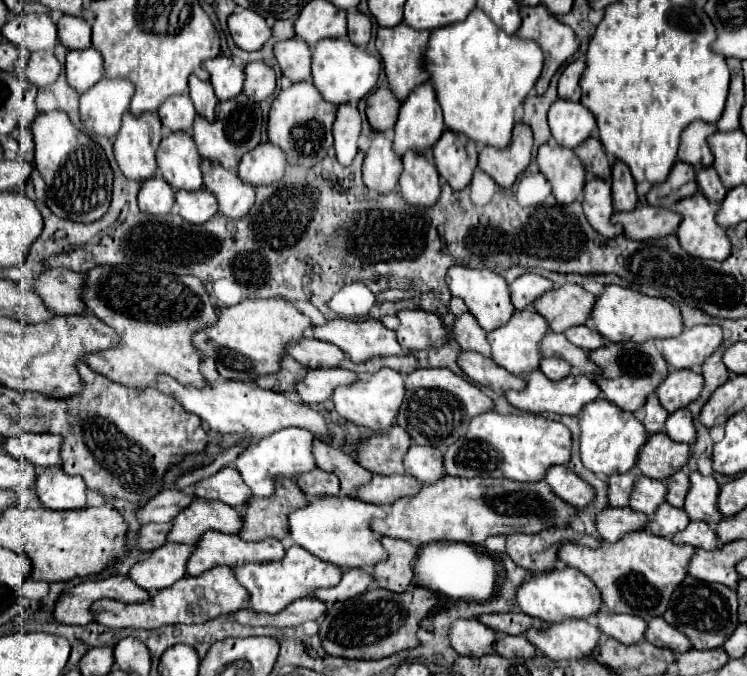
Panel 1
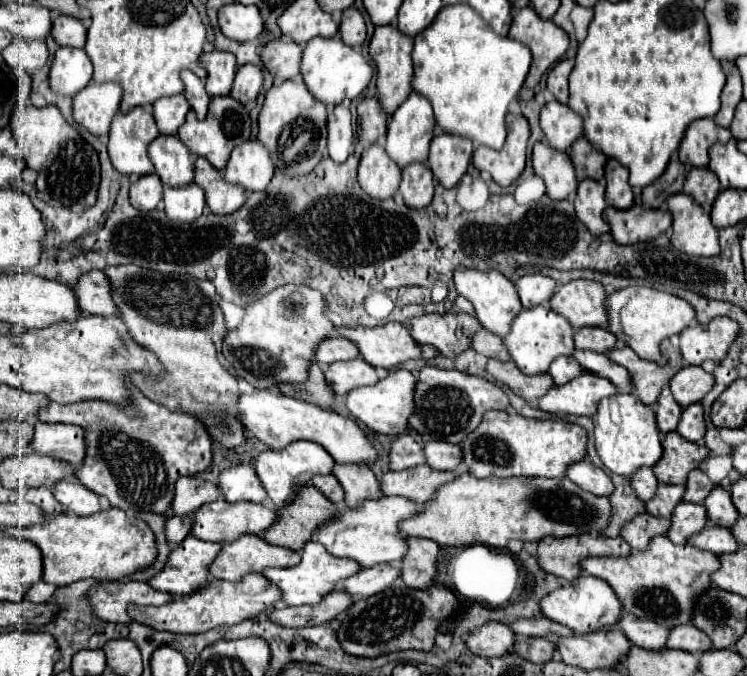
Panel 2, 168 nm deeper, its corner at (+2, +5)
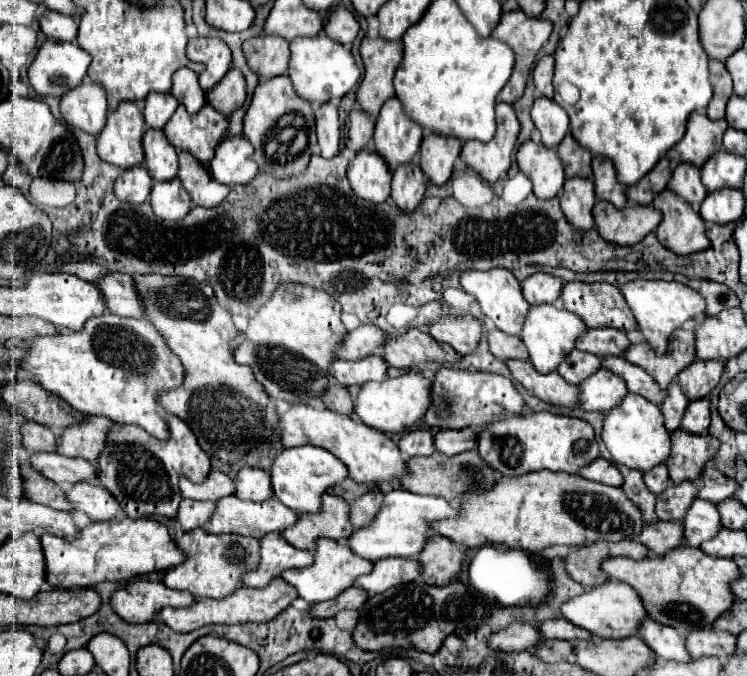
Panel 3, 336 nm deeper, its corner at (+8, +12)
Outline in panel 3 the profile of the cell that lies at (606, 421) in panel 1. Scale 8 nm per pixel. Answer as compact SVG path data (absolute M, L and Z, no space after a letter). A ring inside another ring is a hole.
M628 394L618 408L606 412L602 440L616 464L624 464L642 472L648 472L660 462L664 462L670 456L672 448L670 432L664 426L664 416L660 408L640 394Z

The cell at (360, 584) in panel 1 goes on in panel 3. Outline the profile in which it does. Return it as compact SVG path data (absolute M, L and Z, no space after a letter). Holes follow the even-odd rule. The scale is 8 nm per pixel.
M382 558L374 564L374 570L356 580L356 586L364 588L370 596L382 594L392 586L414 582L420 578L420 562L416 558Z

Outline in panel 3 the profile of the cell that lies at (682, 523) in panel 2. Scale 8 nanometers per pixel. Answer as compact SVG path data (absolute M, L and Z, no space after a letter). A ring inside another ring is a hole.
M696 498L688 510L688 516L684 518L684 528L688 546L698 548L704 540L712 540L722 528L716 504Z

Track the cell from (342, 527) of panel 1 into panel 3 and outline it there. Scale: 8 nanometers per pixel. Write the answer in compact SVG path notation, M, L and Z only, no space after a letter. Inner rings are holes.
M394 488L392 492L384 494L384 506L380 514L376 514L376 518L370 522L370 526L362 530L354 530L354 536L348 538L348 546L352 548L352 552L368 560L378 560L386 556L416 558L424 550L430 538L430 524L440 518L452 518L452 516L458 516L458 508L454 508L444 498L420 496L404 488Z

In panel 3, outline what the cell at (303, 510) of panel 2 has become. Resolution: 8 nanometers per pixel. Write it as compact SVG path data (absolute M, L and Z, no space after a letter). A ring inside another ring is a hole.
M324 494L324 508L320 514L300 514L292 528L286 528L284 538L302 550L316 550L318 538L346 540L352 536L350 524L350 504L338 496Z

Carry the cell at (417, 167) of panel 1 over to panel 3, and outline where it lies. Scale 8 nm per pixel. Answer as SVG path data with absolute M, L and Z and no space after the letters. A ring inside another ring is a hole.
M408 162L394 170L390 196L400 210L404 210L408 214L414 212L418 208L420 200L424 198L424 190L426 190L426 180L424 180L420 166Z

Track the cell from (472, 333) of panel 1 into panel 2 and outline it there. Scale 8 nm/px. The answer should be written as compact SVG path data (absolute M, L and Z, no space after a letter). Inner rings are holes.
M480 329L474 333L472 337L472 349L478 353L478 355L484 355L484 357L492 357L492 359L502 359L506 361L508 355L506 355L506 349L502 347L502 339L486 329Z

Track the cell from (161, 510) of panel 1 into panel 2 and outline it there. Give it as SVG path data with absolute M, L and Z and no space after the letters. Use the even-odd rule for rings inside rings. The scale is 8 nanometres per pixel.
M180 477L176 481L176 493L170 505L170 511L174 515L190 515L198 505L216 501L218 487L210 481L202 481L198 477Z

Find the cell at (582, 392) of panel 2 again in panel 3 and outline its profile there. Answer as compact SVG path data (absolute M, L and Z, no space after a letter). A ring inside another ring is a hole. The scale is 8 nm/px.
M600 368L594 376L580 384L580 408L606 412L616 408L628 394L626 382L608 368Z

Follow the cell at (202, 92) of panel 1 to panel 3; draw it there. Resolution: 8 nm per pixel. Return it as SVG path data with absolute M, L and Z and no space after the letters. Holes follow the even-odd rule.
M180 68L174 72L170 92L180 104L186 106L188 112L198 112L206 104L206 96L198 84L198 76L190 68Z

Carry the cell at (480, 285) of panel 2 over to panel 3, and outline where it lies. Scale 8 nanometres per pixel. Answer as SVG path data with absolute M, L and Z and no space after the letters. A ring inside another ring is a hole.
M492 268L486 272L470 270L470 272L462 274L460 286L478 298L482 312L496 324L498 330L502 330L506 334L516 334L516 336L522 332L522 324L524 324L524 318L530 310L530 304L524 300L522 286L510 270L504 270L504 268Z

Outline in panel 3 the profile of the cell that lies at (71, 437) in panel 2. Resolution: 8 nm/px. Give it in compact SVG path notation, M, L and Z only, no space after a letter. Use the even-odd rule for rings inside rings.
M86 416L84 422L60 430L58 452L64 456L78 456L96 462L106 448L106 436L112 424L114 422L110 418Z

